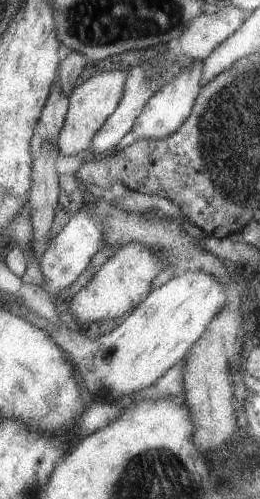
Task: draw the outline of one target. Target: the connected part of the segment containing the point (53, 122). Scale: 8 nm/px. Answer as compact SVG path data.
M56 78L49 101L41 115L41 119L46 125L46 142L60 141L61 129L69 110L69 97L68 94L64 93L59 79Z

